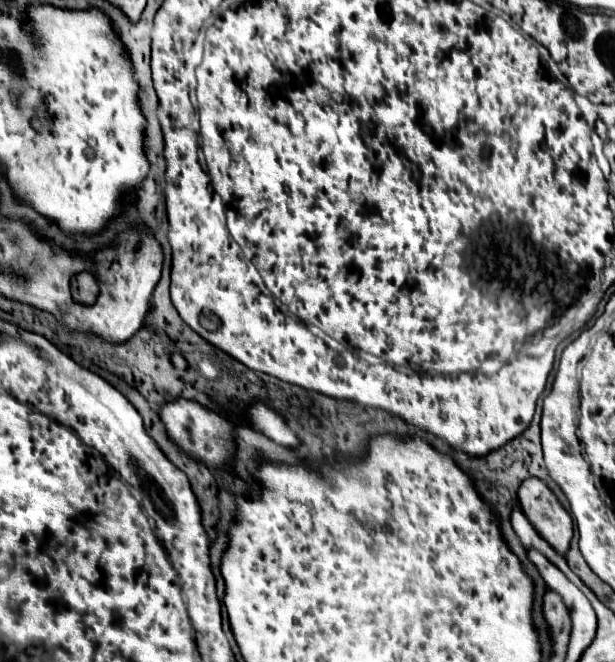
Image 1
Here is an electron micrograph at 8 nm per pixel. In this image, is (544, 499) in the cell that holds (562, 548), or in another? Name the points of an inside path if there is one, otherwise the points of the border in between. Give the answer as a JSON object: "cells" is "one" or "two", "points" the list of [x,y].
{"cells":"one","points":[[557,523]]}

